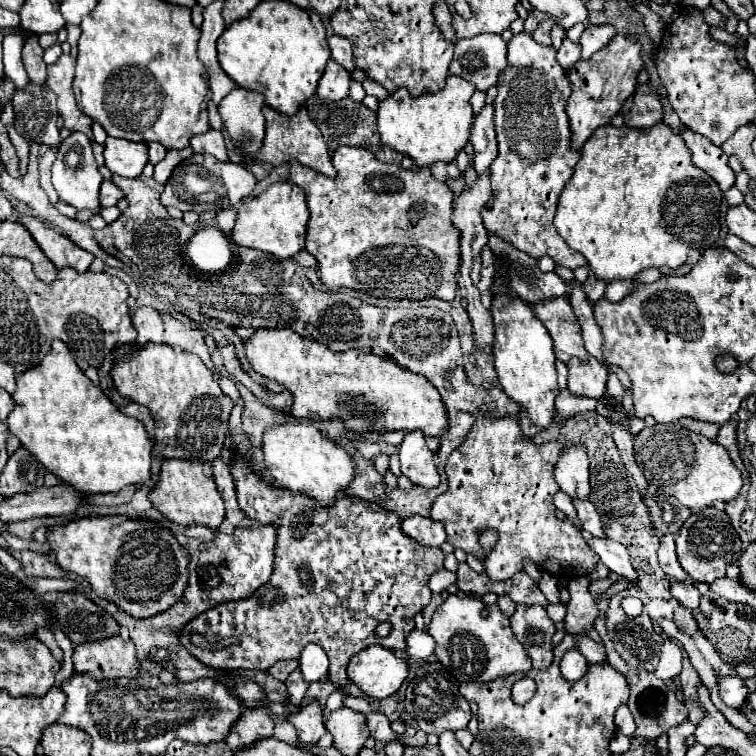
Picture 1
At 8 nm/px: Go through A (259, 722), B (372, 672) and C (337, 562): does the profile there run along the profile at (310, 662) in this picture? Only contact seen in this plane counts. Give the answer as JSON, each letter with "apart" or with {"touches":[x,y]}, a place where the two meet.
{"A":"apart","B":"apart","C":{"touches":[322,648]}}

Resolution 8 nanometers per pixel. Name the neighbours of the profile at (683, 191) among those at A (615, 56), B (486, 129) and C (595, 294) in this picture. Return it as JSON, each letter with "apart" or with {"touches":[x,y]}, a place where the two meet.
{"A":{"touches":[591,135]},"B":"apart","C":{"touches":[598,277]}}

